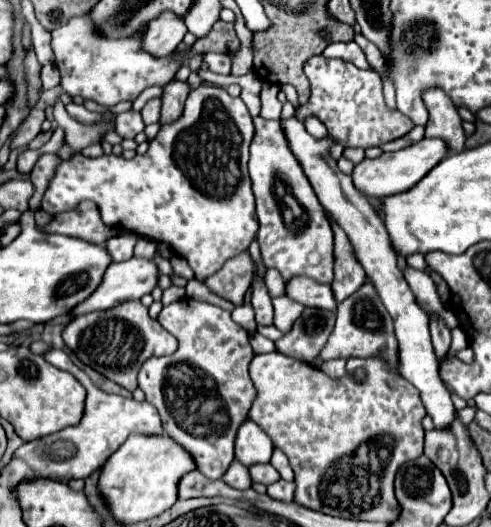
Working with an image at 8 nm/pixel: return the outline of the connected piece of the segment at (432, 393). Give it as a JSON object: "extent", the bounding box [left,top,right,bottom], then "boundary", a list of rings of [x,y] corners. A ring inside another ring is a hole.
{"extent":[282,119,456,427],"boundary":[[[298,119],[282,121],[282,127],[284,127],[286,139],[292,147],[292,153],[300,159],[300,165],[304,167],[304,173],[306,173],[312,189],[316,191],[318,201],[322,203],[322,207],[326,211],[332,213],[336,223],[346,231],[352,247],[356,251],[356,259],[364,267],[366,277],[372,281],[384,307],[388,309],[390,317],[394,319],[394,329],[396,329],[396,337],[400,343],[400,369],[398,369],[400,375],[420,391],[422,403],[424,403],[428,415],[432,415],[434,425],[448,427],[448,423],[452,423],[452,419],[454,419],[456,409],[450,401],[450,393],[446,391],[446,387],[438,375],[438,361],[436,361],[434,347],[430,341],[430,331],[428,331],[428,315],[420,309],[412,289],[408,287],[402,271],[396,265],[396,253],[390,247],[390,237],[388,237],[388,231],[386,231],[382,219],[378,217],[372,201],[368,197],[364,197],[360,191],[356,191],[352,177],[344,175],[336,167],[336,159],[330,155],[330,149],[334,145],[334,141],[330,137],[314,139],[304,129],[302,121],[298,121]]]}

